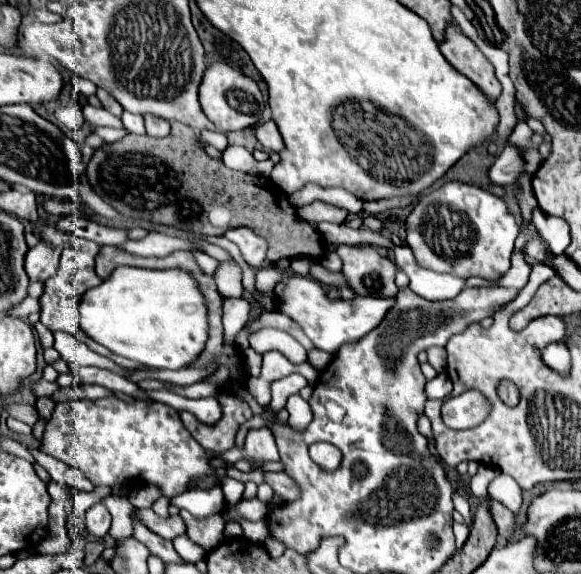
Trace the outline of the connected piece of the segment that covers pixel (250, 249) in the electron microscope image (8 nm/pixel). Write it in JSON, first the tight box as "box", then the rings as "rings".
{"box":[224,227,268,268],"rings":[[[234,227],[234,229],[228,229],[224,233],[224,237],[230,239],[232,243],[236,243],[240,247],[242,257],[244,257],[244,261],[250,267],[260,268],[264,265],[268,245],[252,229],[248,229],[248,227]]]}

